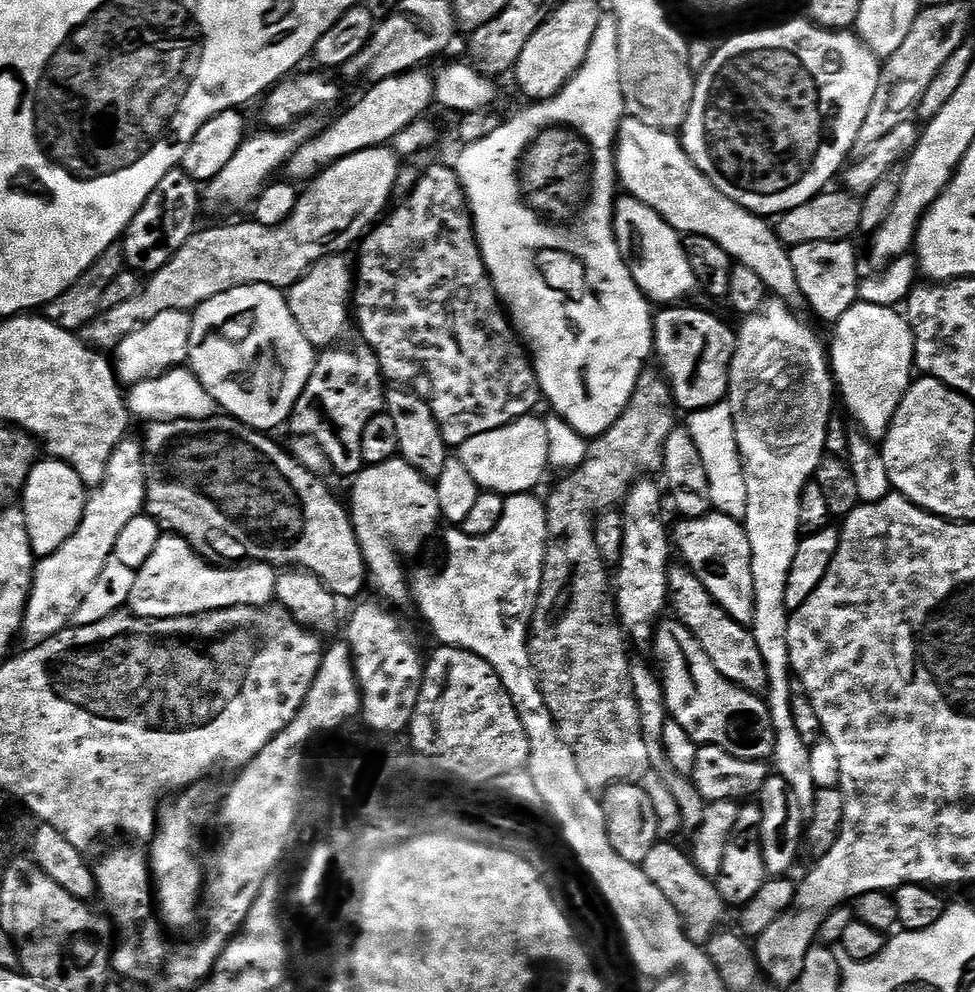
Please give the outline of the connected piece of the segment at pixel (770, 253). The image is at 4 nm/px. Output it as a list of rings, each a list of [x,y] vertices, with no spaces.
[[[631,118],[621,120],[616,137],[616,175],[627,195],[653,208],[673,230],[684,236],[702,234],[711,238],[713,242],[718,242],[718,246],[722,246],[722,250],[726,250],[726,254],[731,256],[736,264],[750,266],[750,270],[754,270],[754,274],[762,278],[775,299],[782,300],[789,306],[795,305],[795,300],[801,299],[798,278],[794,278],[791,251],[776,237],[775,227],[765,217],[757,216],[755,212],[738,206],[738,202],[726,198],[726,194],[722,194],[718,186],[714,186],[714,182],[710,182],[710,178],[706,178],[706,174],[702,174],[702,170],[694,166],[679,135],[646,126],[646,122]]]

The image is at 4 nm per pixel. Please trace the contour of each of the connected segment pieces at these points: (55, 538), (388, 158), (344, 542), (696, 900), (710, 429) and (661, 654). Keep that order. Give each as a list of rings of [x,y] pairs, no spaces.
[[[51,458],[37,459],[36,463],[28,471],[28,477],[24,479],[22,489],[24,501],[22,507],[26,514],[26,534],[30,534],[30,546],[33,557],[43,558],[54,554],[84,517],[84,511],[88,505],[89,489],[85,488],[82,478],[66,462]]]
[[[391,147],[358,150],[334,164],[329,164],[324,171],[317,172],[305,187],[309,188],[305,192],[303,189],[297,195],[294,214],[290,214],[290,218],[286,218],[286,222],[279,226],[267,228],[249,222],[224,224],[221,228],[201,227],[193,232],[186,246],[182,246],[182,250],[178,250],[178,254],[174,254],[174,258],[170,258],[170,262],[162,266],[162,270],[147,277],[146,283],[138,294],[134,294],[134,298],[101,311],[86,329],[87,343],[97,350],[114,350],[120,345],[122,338],[126,338],[126,334],[138,330],[138,326],[150,318],[158,318],[158,314],[166,314],[166,310],[191,313],[203,300],[214,298],[214,294],[222,294],[226,290],[234,290],[238,286],[261,284],[281,290],[292,288],[294,282],[298,282],[308,273],[312,264],[317,264],[327,256],[347,253],[347,248],[352,243],[353,247],[385,215],[389,207],[388,199],[391,198],[392,192],[397,191],[396,179],[401,167],[401,157],[397,156]]]
[[[213,414],[208,420],[153,420],[142,435],[144,454],[146,457],[146,505],[147,515],[152,516],[160,523],[165,533],[180,536],[194,551],[209,562],[219,562],[224,566],[239,566],[245,562],[253,564],[270,564],[277,570],[303,570],[316,576],[326,585],[337,598],[344,596],[348,600],[355,601],[363,588],[366,588],[368,568],[364,565],[364,555],[360,549],[360,543],[356,537],[356,531],[352,525],[352,517],[349,509],[320,481],[319,475],[313,474],[305,464],[300,463],[287,447],[279,448],[272,441],[271,435],[263,432],[255,432],[247,428],[240,420],[233,420],[227,414]]]
[[[657,842],[654,850],[646,854],[642,865],[644,872],[666,894],[668,901],[678,910],[680,920],[688,931],[690,942],[704,946],[715,932],[721,931],[726,905],[722,894],[718,894],[715,879],[702,875],[692,861],[691,855],[684,852],[676,842]]]
[[[721,402],[693,412],[687,419],[687,430],[694,438],[694,446],[698,446],[698,454],[702,454],[702,463],[706,466],[713,509],[730,518],[743,521],[746,514],[746,478],[734,430],[732,407],[727,402]]]
[[[664,618],[654,629],[654,649],[660,659],[664,697],[670,719],[678,722],[697,746],[722,746],[734,758],[771,761],[774,754],[774,722],[767,703],[757,693],[739,688],[730,678],[718,674],[706,650],[690,634],[685,624],[675,618]]]

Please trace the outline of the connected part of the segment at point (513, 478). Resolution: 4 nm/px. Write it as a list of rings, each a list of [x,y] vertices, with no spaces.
[[[536,414],[523,416],[498,430],[490,430],[486,434],[478,434],[474,438],[459,444],[458,459],[462,462],[462,466],[466,466],[466,470],[470,470],[470,474],[474,477],[474,482],[478,482],[481,490],[499,492],[501,496],[507,498],[509,496],[528,494],[535,489],[532,487],[543,478],[544,471],[549,471],[550,468],[547,448],[547,426],[545,421],[538,417],[539,415]]]

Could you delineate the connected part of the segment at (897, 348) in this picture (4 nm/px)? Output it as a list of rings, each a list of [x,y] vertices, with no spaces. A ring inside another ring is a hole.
[[[858,302],[850,306],[850,310],[842,314],[842,318],[835,320],[832,344],[830,340],[830,367],[839,399],[840,396],[844,399],[844,408],[852,415],[853,422],[860,427],[857,429],[873,442],[883,441],[890,422],[914,379],[914,334],[908,324],[907,315],[900,313],[899,316],[898,313],[896,308]]]

